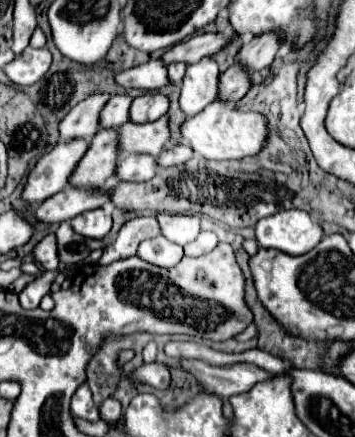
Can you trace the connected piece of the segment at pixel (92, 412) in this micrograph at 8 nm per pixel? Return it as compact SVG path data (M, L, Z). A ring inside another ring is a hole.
M83 383L73 395L71 411L75 416L85 419L85 421L97 421L99 419L99 411L93 403L93 395L91 395L88 383Z

